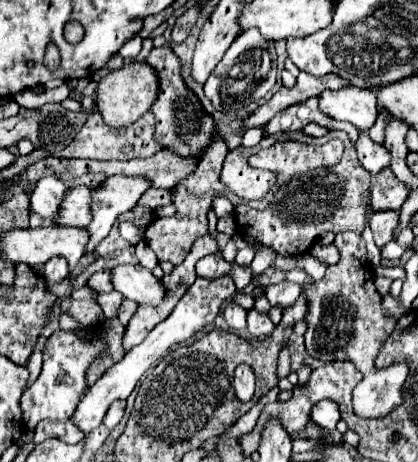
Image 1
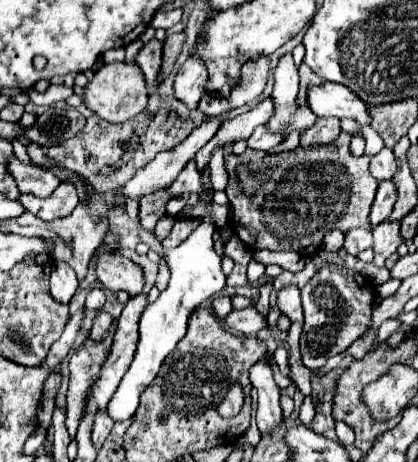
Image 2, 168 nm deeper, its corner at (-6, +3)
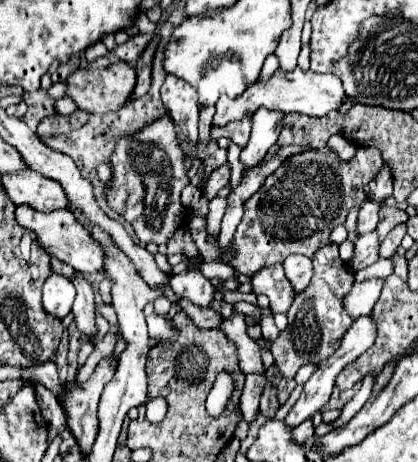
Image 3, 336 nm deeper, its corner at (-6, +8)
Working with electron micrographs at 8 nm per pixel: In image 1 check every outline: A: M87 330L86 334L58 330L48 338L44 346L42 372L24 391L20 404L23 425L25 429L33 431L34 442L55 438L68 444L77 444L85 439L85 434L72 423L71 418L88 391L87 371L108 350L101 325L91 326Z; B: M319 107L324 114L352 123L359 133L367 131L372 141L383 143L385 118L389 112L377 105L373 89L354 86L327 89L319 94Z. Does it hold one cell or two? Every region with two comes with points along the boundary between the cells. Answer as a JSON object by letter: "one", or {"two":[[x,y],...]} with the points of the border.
{"A":{"two":[[70,419],[60,421],[45,418],[35,426],[33,431]]},"B":{"two":[[378,106],[375,122],[366,130]]}}

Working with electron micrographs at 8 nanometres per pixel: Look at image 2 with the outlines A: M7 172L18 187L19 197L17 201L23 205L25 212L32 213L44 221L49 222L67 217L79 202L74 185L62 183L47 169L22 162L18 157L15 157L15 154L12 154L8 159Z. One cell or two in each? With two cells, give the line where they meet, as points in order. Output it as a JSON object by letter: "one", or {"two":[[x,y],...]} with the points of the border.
{"A":{"two":[[60,181],[45,197],[37,196],[30,192],[21,192],[19,194]]}}

